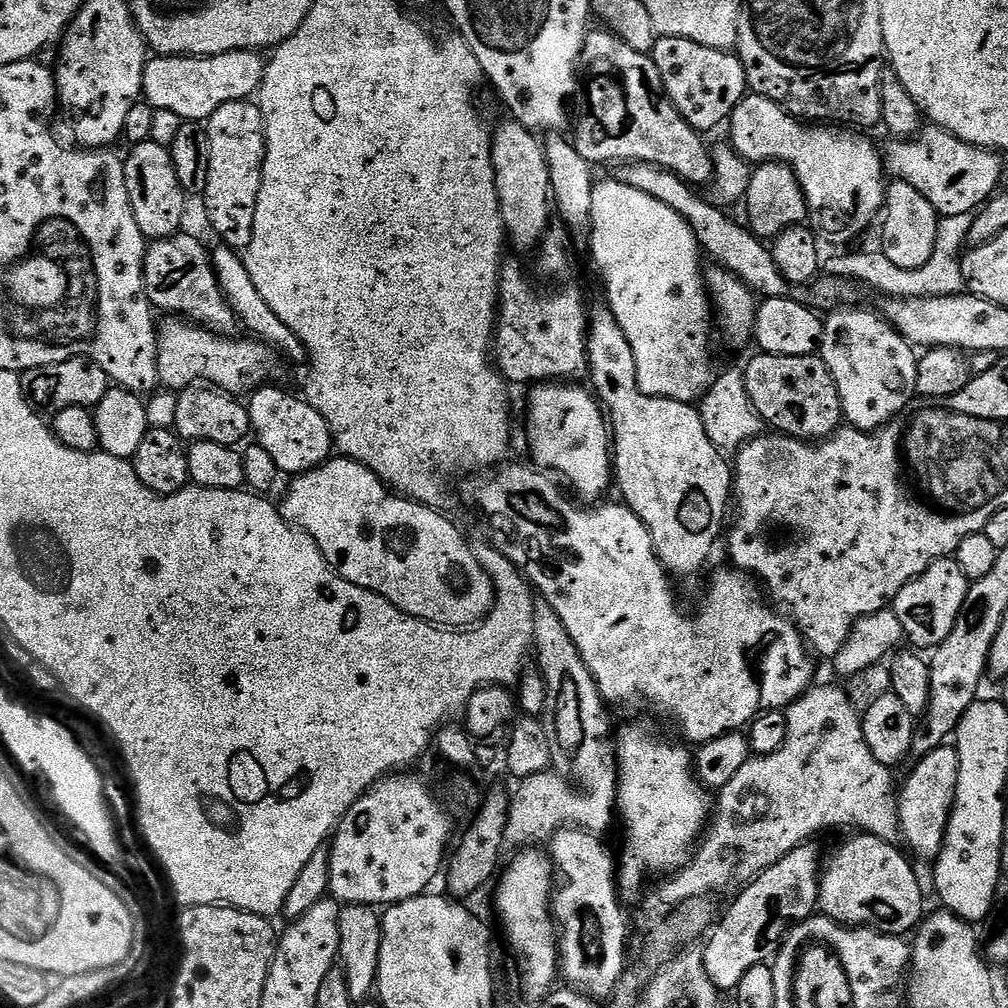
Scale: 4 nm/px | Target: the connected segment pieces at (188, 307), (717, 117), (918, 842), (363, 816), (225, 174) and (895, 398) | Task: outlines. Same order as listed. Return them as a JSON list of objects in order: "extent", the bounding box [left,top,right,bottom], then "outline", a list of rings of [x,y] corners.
[{"extent":[144,234,238,336],"outline":[[[177,234],[165,240],[154,240],[144,254],[144,292],[153,309],[183,318],[219,336],[232,336],[238,321],[228,299],[218,286],[216,271],[212,268],[209,249],[196,236]]]},{"extent":[650,36,749,134],"outline":[[[662,36],[655,41],[650,55],[670,102],[695,132],[709,134],[719,124],[721,127],[749,91],[744,67],[735,51]]]},{"extent":[899,746,960,862],"outline":[[[941,746],[930,754],[915,761],[916,769],[908,776],[904,788],[899,789],[900,835],[903,843],[912,847],[911,855],[924,862],[935,861],[942,850],[946,838],[948,820],[955,802],[955,790],[958,786],[960,770],[959,754],[955,747]]]},{"extent":[328,774,453,905],"outline":[[[393,774],[379,780],[336,825],[328,848],[328,890],[331,899],[341,905],[400,904],[425,895],[431,889],[428,887],[432,879],[439,872],[441,875],[453,821],[441,801],[424,789],[423,779],[404,775],[408,774]]]},{"extent":[202,100,264,250],"outline":[[[235,100],[223,104],[206,121],[206,155],[208,173],[206,186],[202,193],[204,212],[208,215],[208,224],[220,235],[219,243],[233,250],[247,249],[254,234],[254,210],[258,202],[260,179],[264,169],[264,119],[259,107],[248,100]]]},{"extent":[818,306,918,432],"outline":[[[841,306],[827,313],[818,355],[826,362],[838,386],[844,420],[851,427],[860,429],[861,432],[874,432],[883,428],[885,424],[889,424],[903,408],[907,408],[912,403],[917,395],[916,361],[918,356],[913,345],[903,340],[879,311],[871,312],[868,308],[848,307],[852,306]]]}]

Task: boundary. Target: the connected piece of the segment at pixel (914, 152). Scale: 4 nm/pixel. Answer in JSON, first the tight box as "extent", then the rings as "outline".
{"extent":[882,126,1004,217],"outline":[[[935,126],[921,127],[911,140],[892,142],[882,156],[887,175],[892,180],[910,182],[941,217],[975,213],[997,195],[1000,175],[1004,172],[999,158],[993,149],[967,144]]]}

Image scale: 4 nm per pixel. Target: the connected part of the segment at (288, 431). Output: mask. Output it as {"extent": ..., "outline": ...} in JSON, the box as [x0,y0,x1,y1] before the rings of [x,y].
{"extent":[246,387,334,478],"outline":[[[257,387],[246,400],[255,439],[262,450],[274,458],[274,466],[278,466],[285,477],[295,478],[304,472],[316,471],[334,452],[334,437],[326,418],[322,418],[322,414],[318,414],[318,410],[299,395],[291,396],[280,388],[264,387]]]}

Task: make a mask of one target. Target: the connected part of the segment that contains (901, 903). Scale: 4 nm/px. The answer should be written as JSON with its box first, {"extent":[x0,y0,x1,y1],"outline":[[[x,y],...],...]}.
{"extent":[819,835,926,936],"outline":[[[855,835],[838,845],[823,865],[819,911],[848,928],[875,928],[887,936],[911,933],[926,915],[926,897],[918,886],[913,861],[904,857],[897,845],[882,842],[882,838]]]}

